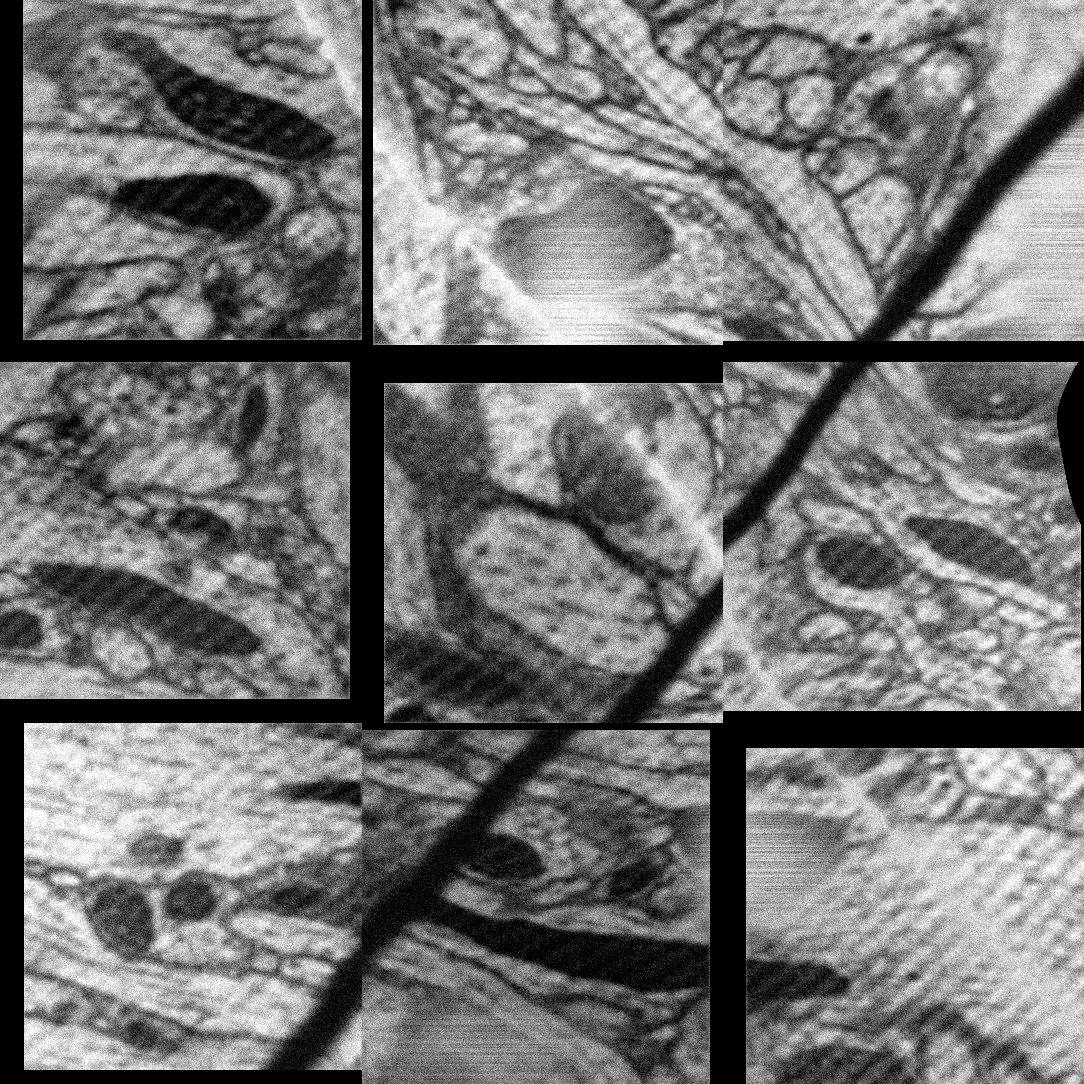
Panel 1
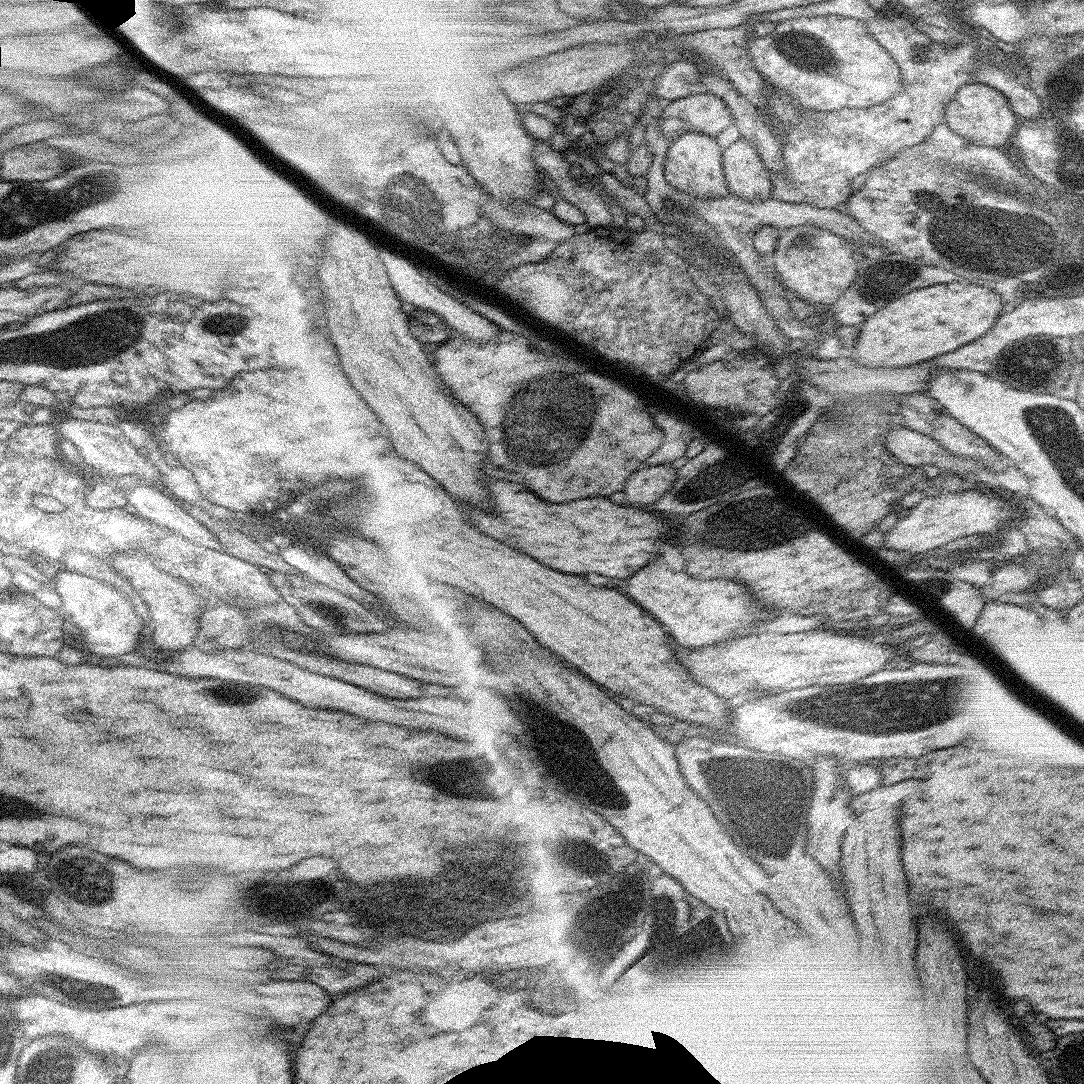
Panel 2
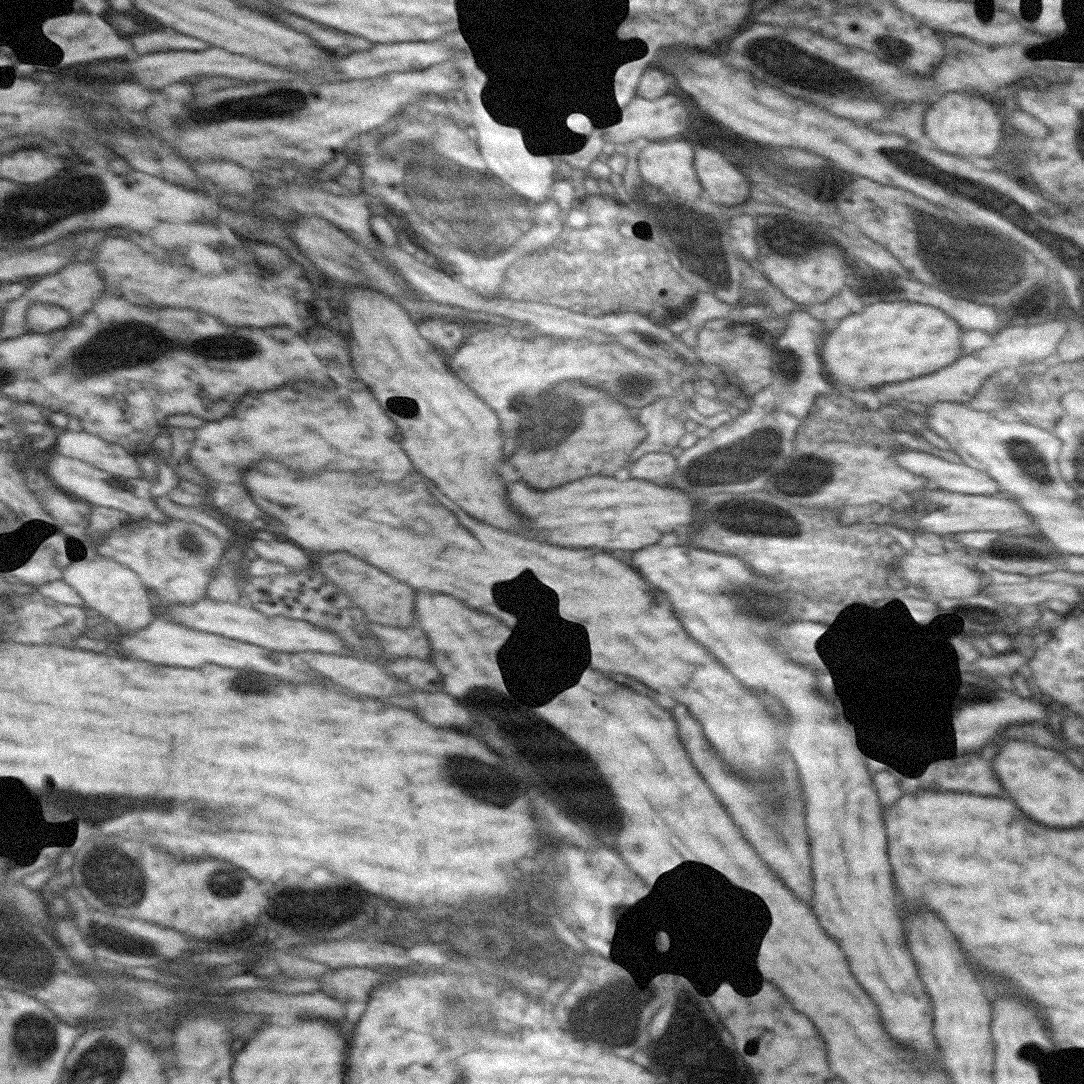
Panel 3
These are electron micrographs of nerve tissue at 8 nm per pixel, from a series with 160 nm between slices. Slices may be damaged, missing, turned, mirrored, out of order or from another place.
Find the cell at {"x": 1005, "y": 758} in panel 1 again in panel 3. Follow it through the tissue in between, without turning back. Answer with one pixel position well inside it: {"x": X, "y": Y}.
{"x": 1049, "y": 785}

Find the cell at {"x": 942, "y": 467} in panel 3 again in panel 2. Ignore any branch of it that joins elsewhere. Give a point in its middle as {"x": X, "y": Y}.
{"x": 912, "y": 446}

